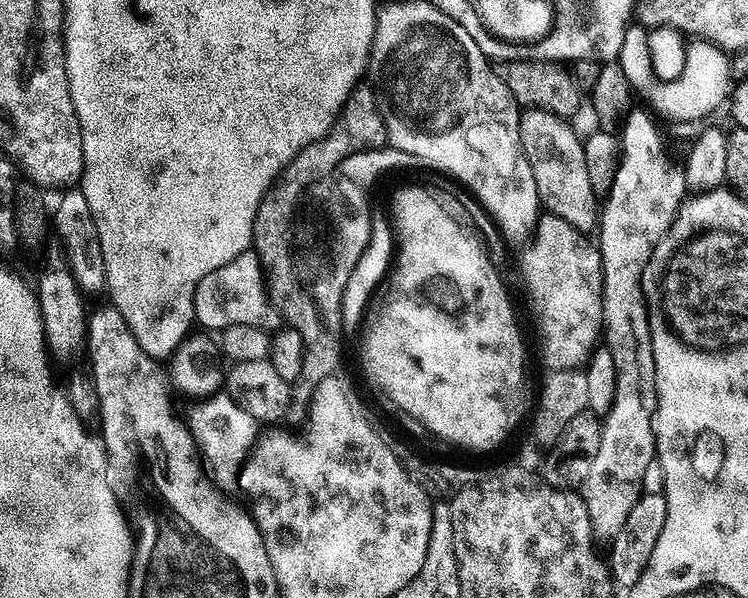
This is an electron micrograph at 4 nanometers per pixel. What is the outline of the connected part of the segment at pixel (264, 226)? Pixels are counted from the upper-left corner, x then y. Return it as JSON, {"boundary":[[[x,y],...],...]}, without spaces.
{"boundary":[[[361,82],[356,85],[356,89],[352,91],[352,95],[344,104],[344,108],[340,111],[340,116],[334,122],[334,126],[324,137],[318,142],[314,142],[310,146],[306,146],[299,154],[297,154],[291,162],[284,167],[280,177],[274,181],[268,193],[262,198],[262,202],[258,206],[258,214],[254,218],[254,230],[252,231],[251,251],[258,254],[260,265],[264,267],[264,282],[268,285],[268,297],[272,305],[279,310],[283,323],[298,330],[298,334],[302,334],[302,342],[304,343],[304,353],[302,354],[302,374],[297,378],[295,384],[292,385],[292,397],[290,398],[290,406],[288,407],[287,423],[303,425],[308,419],[308,407],[312,402],[312,395],[318,386],[318,382],[322,382],[322,378],[333,375],[337,371],[336,368],[340,364],[340,348],[336,345],[337,337],[328,332],[324,325],[320,311],[316,307],[316,302],[312,298],[311,292],[296,277],[296,264],[292,261],[292,219],[296,216],[296,207],[300,204],[300,199],[304,196],[304,191],[311,184],[319,185],[321,182],[328,180],[335,168],[355,152],[370,151],[376,148],[383,148],[388,144],[388,135],[386,134],[386,126],[384,119],[380,113],[376,102],[376,90],[371,83]]]}

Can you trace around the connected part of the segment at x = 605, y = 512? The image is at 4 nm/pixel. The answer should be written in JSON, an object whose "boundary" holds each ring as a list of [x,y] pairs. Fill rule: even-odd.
{"boundary":[[[629,111],[622,120],[624,133],[618,136],[618,163],[616,171],[607,185],[608,197],[603,197],[598,212],[598,247],[600,249],[600,302],[604,322],[602,340],[610,350],[616,363],[616,389],[612,405],[602,416],[602,446],[590,465],[590,474],[580,483],[580,496],[586,502],[586,512],[590,514],[592,531],[597,534],[615,534],[630,515],[634,502],[642,494],[646,466],[656,459],[656,439],[652,429],[652,416],[656,413],[656,371],[654,370],[654,350],[650,346],[648,312],[644,309],[644,295],[640,289],[640,275],[652,253],[652,246],[662,238],[662,234],[672,224],[676,211],[686,199],[689,191],[688,180],[683,167],[668,157],[664,140],[656,129],[656,124],[644,112]]]}

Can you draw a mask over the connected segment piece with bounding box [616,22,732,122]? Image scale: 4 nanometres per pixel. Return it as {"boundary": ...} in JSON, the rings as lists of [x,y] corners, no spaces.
{"boundary":[[[633,22],[623,35],[622,49],[616,62],[622,66],[629,87],[638,95],[650,98],[651,106],[666,118],[676,122],[694,122],[727,101],[732,89],[729,55],[704,41],[691,41],[687,45],[686,62],[677,80],[656,81],[649,62],[648,30]]]}

